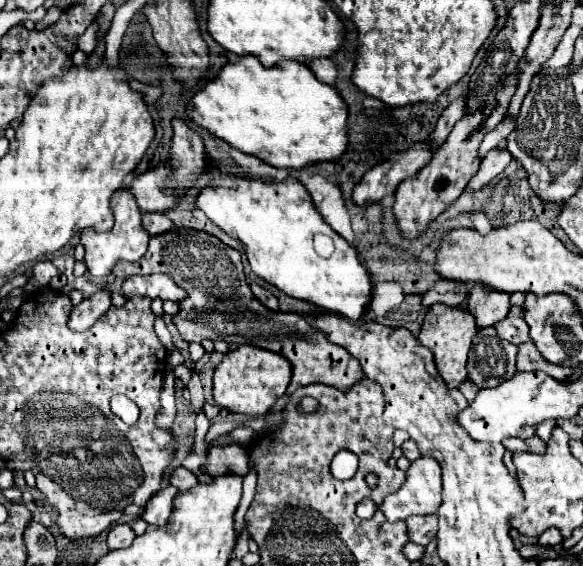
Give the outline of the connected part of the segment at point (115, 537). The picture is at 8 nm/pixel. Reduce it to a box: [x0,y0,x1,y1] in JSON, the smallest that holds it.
[108,524,134,550]

